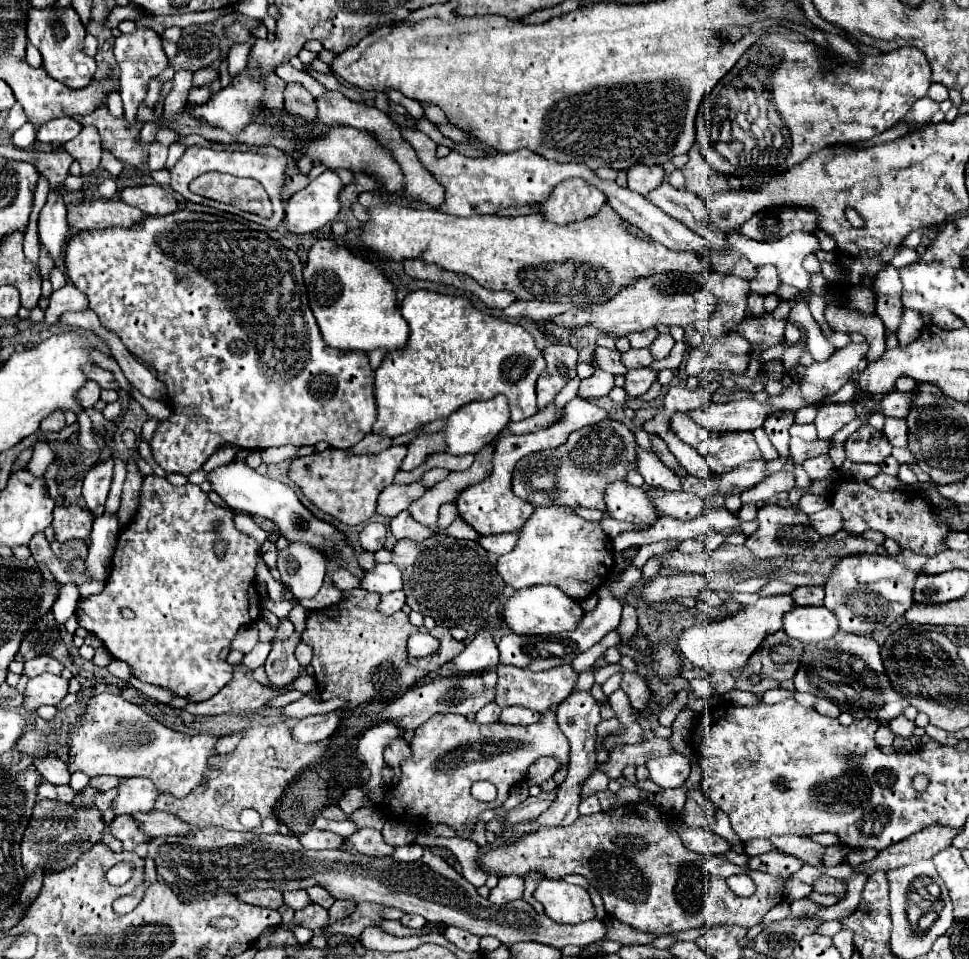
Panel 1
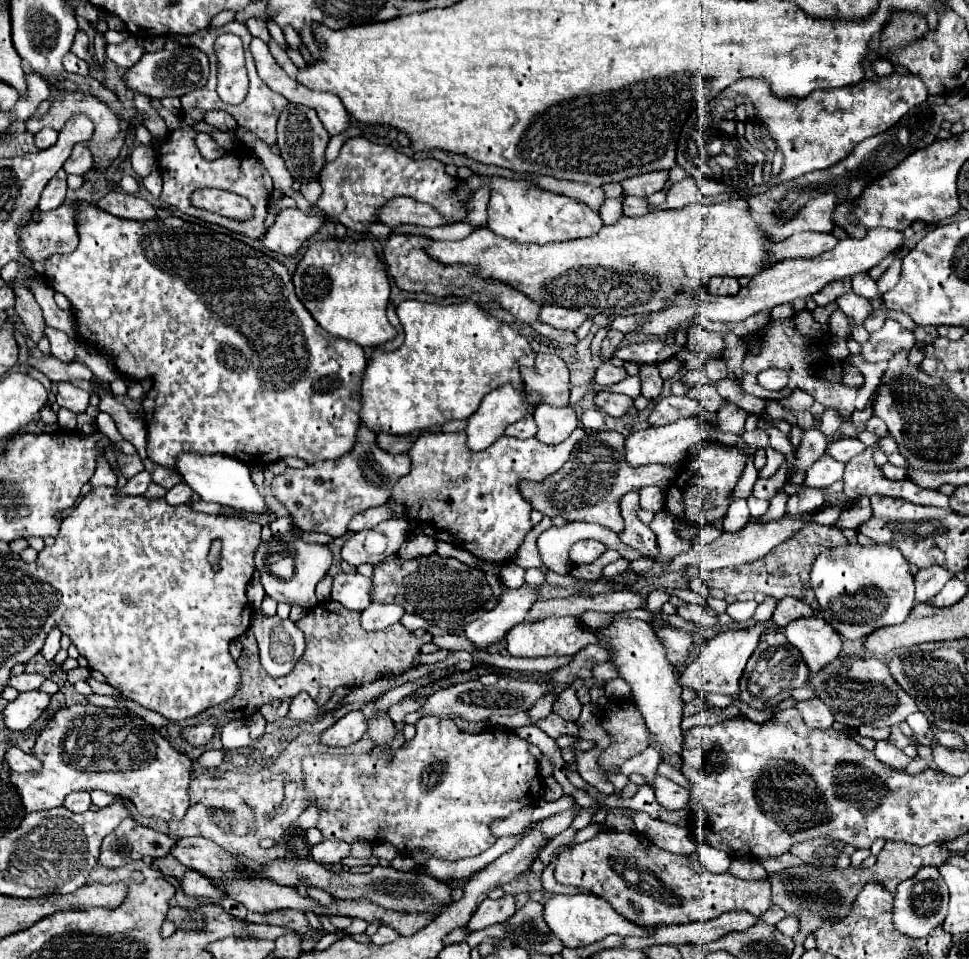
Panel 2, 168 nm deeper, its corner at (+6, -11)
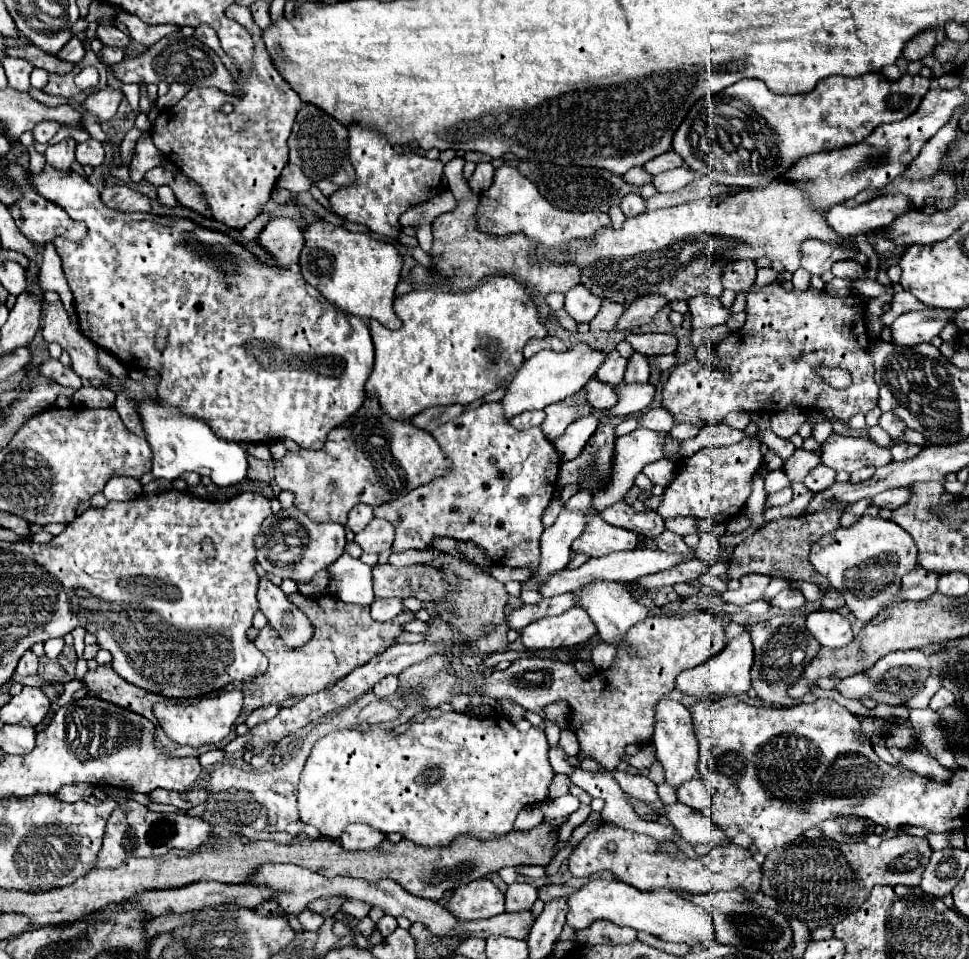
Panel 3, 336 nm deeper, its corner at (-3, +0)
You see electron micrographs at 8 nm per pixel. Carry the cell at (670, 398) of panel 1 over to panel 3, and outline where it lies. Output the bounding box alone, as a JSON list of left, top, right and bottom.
[641,407,675,433]

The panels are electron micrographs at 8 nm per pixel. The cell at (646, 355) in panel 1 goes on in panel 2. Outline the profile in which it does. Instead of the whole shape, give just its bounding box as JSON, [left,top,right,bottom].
[594,362,628,386]

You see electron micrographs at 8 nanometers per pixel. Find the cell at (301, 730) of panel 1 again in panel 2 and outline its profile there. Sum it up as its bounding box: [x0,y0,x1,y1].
[320,712,368,746]

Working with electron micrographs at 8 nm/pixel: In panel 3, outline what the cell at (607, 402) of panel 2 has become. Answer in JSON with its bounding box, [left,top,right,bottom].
[585,379,619,409]

